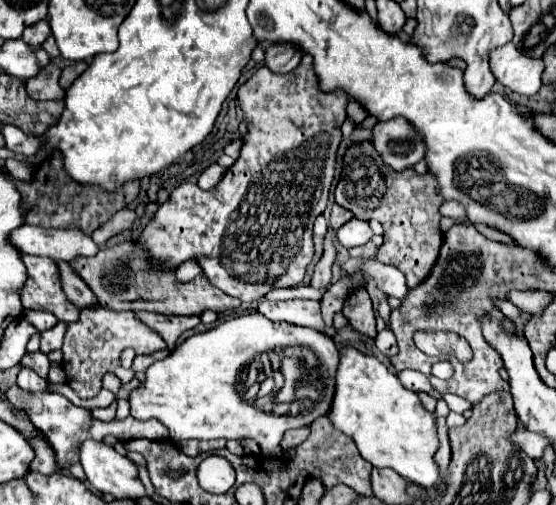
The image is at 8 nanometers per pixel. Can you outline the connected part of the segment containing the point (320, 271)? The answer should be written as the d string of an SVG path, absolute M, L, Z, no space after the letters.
M326 237L326 239L324 239L324 255L322 255L322 259L316 263L316 267L314 267L314 275L312 275L312 283L310 283L312 287L322 289L322 287L328 287L328 285L330 285L334 259L336 259L336 247L334 247L332 239Z

